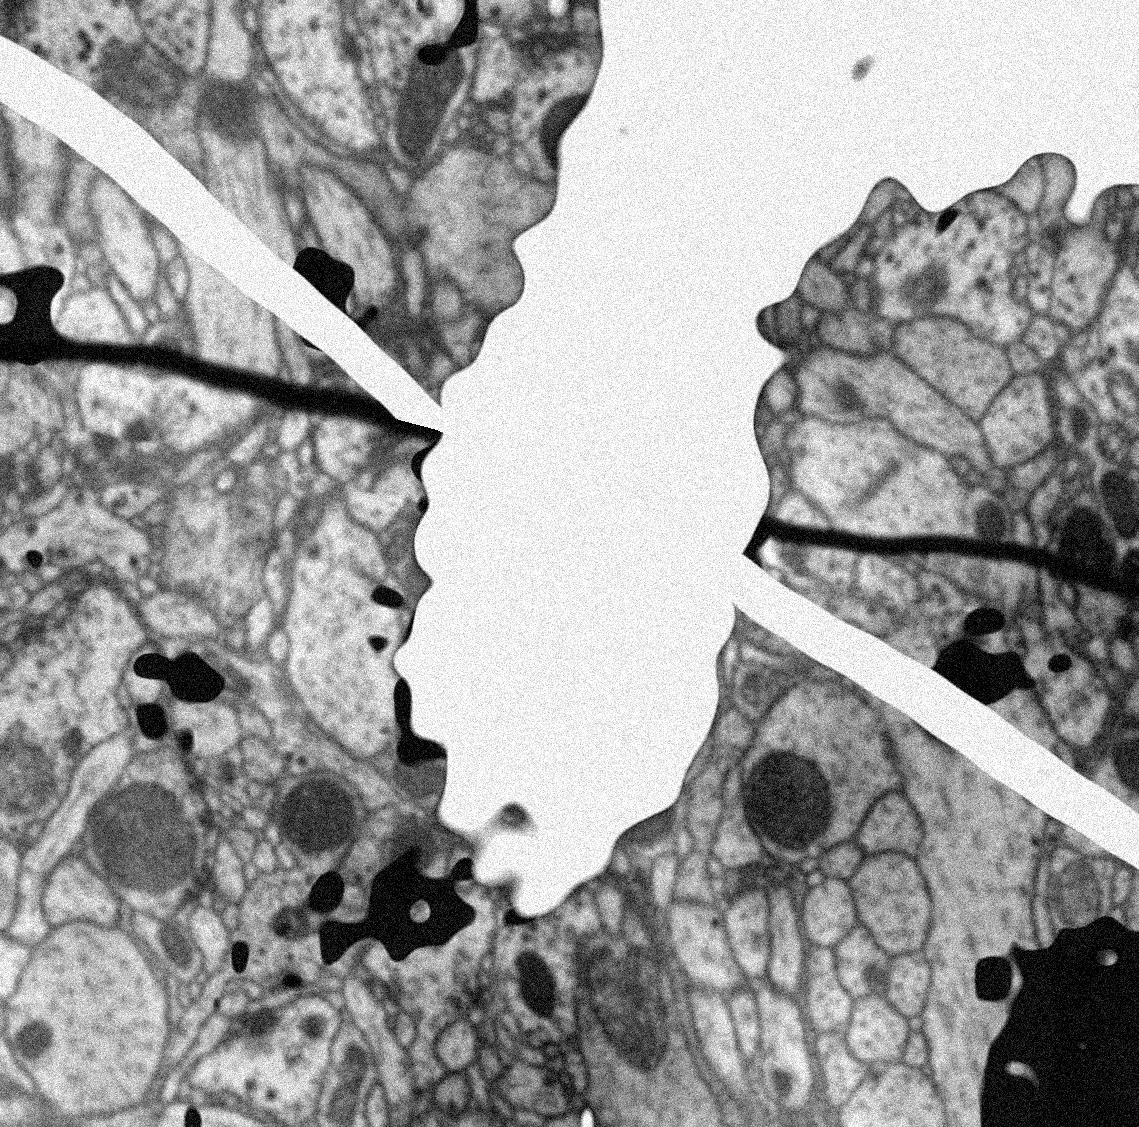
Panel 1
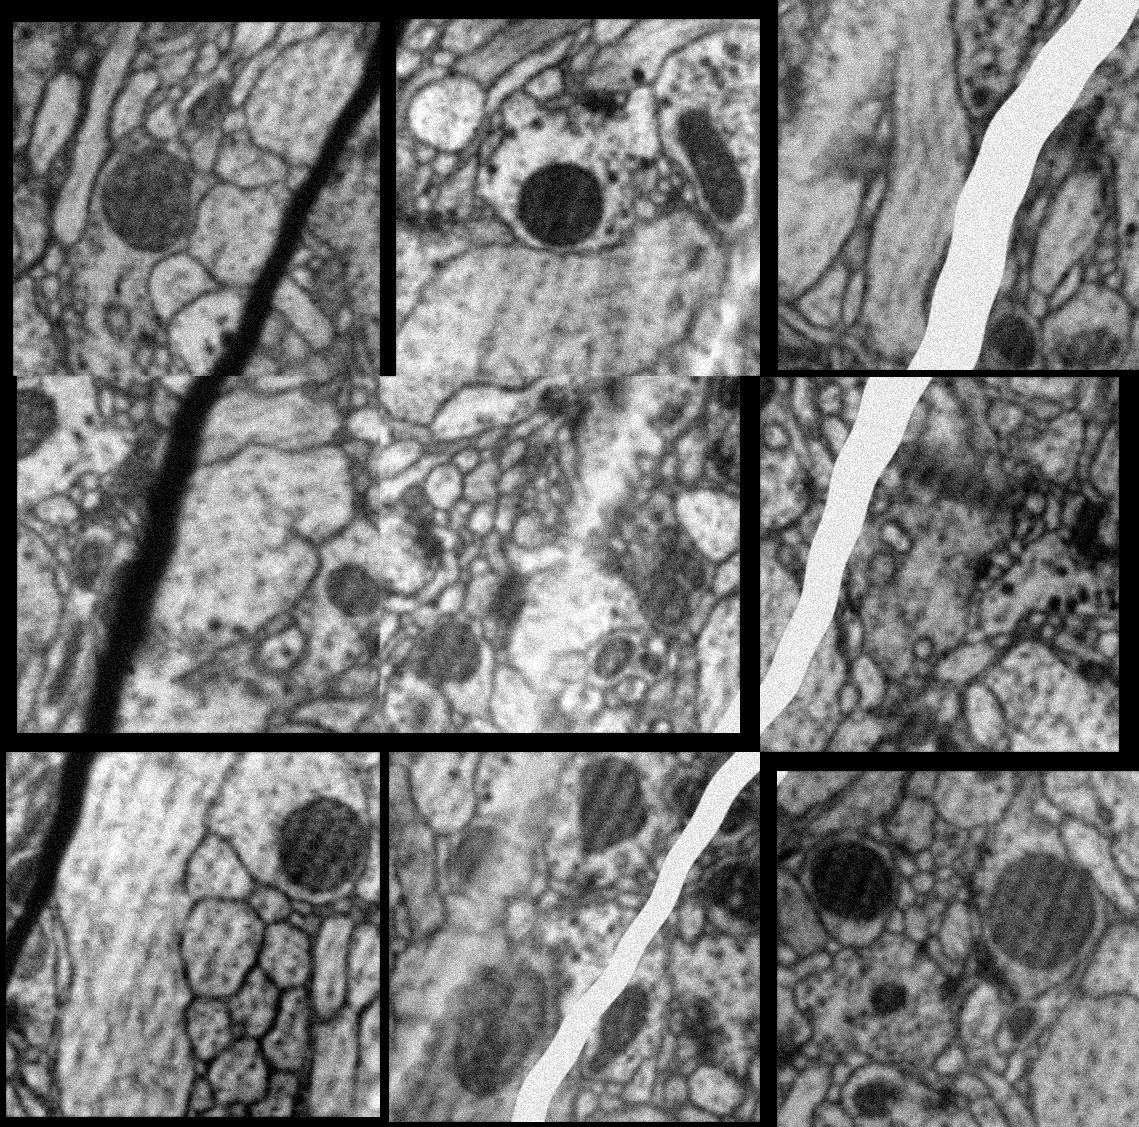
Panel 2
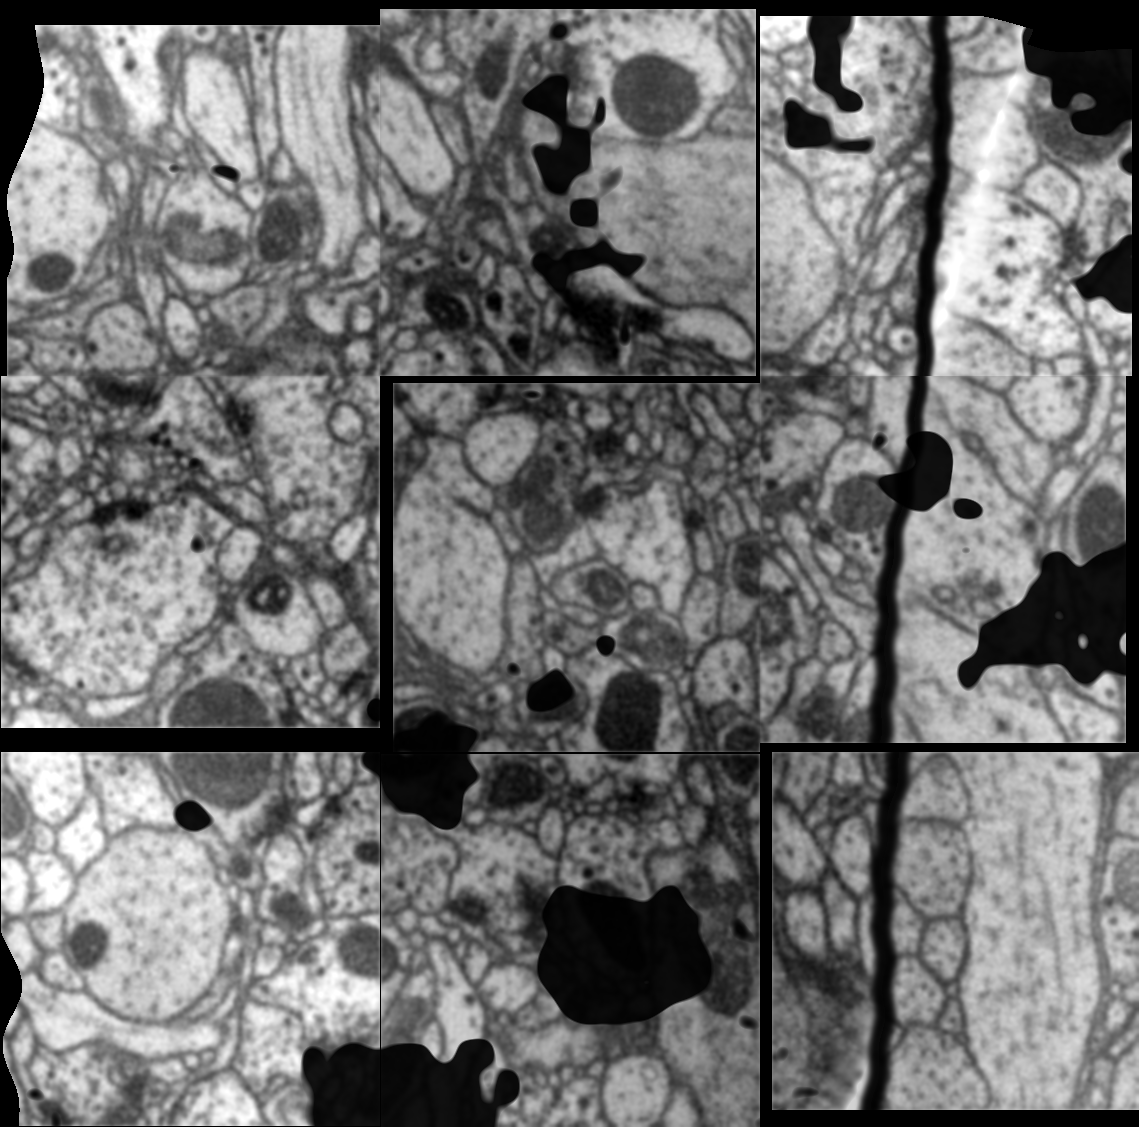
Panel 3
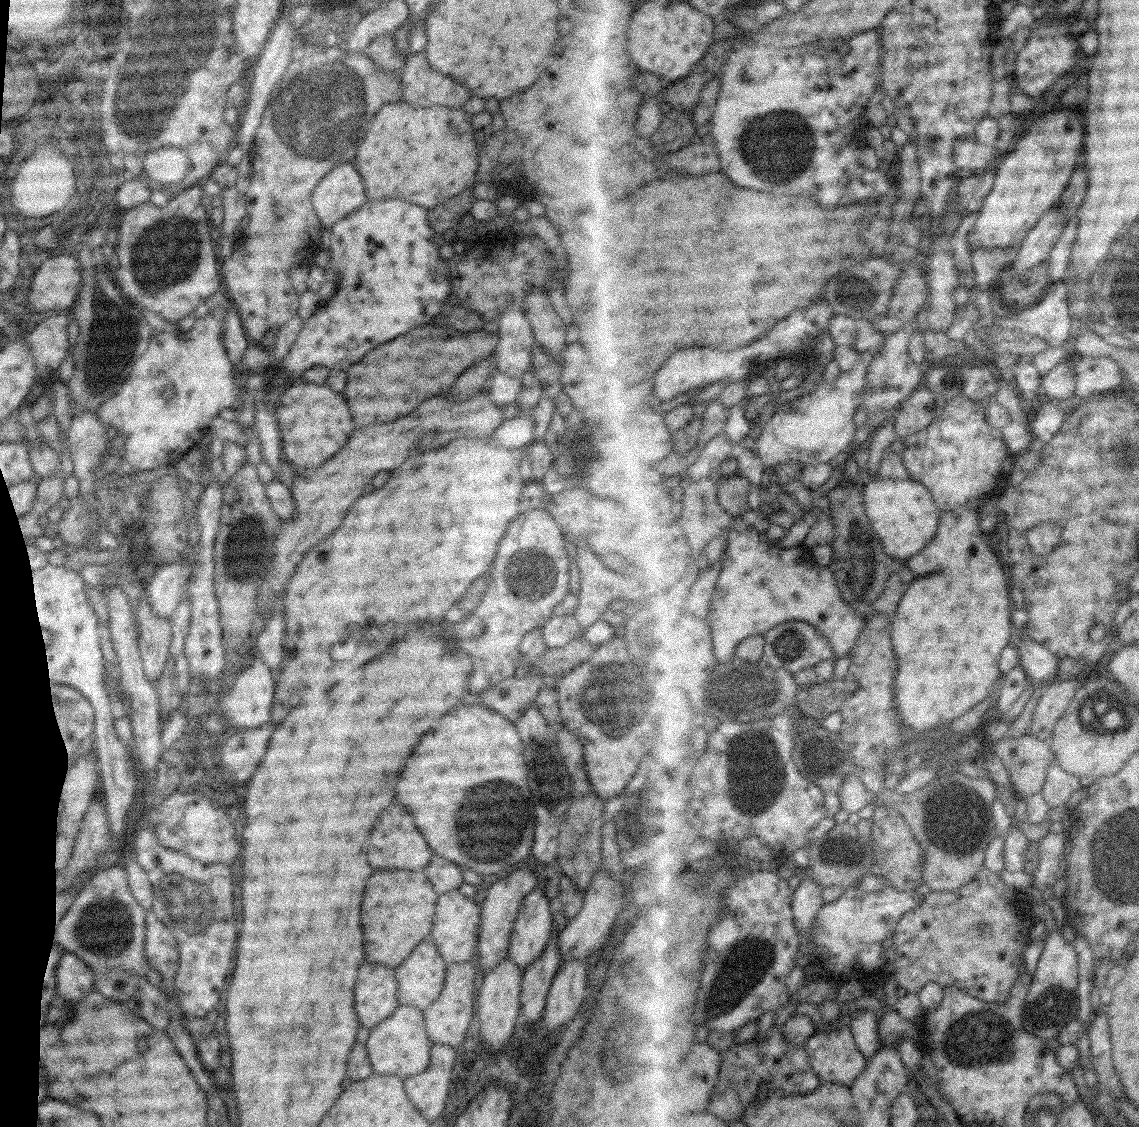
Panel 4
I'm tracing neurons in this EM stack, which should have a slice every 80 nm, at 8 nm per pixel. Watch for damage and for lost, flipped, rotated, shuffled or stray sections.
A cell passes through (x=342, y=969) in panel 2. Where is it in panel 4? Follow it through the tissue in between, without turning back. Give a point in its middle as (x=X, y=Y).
(x=503, y=903)

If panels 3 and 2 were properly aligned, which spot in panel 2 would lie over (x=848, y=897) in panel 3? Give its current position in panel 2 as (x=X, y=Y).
(x=368, y=1001)

